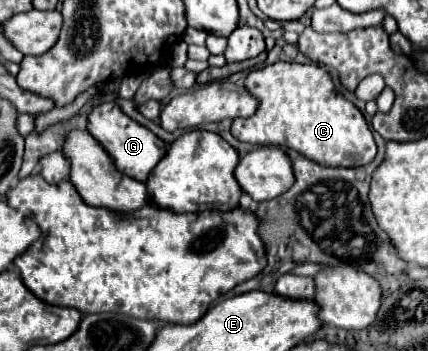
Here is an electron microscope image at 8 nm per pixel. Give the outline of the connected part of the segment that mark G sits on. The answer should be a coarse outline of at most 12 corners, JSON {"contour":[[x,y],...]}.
{"contour":[[99,102],[87,130],[121,174],[145,182],[165,144],[117,104]]}

